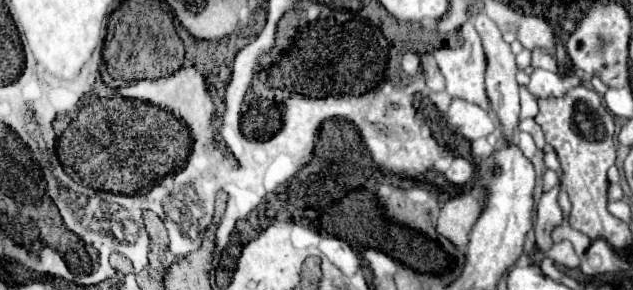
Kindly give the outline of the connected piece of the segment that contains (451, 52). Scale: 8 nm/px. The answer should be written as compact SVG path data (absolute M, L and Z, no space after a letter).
M471 27L471 37L465 39L459 47L455 49L435 49L433 51L433 57L445 77L445 91L451 95L451 97L459 97L459 99L465 99L465 101L473 101L477 103L479 107L483 109L489 109L489 99L487 99L487 93L485 93L485 54L482 47L481 39L477 35L473 35L475 29Z

